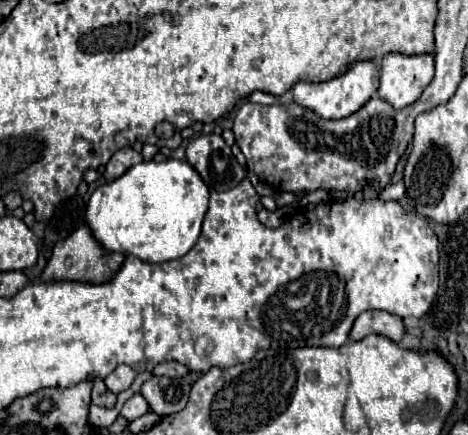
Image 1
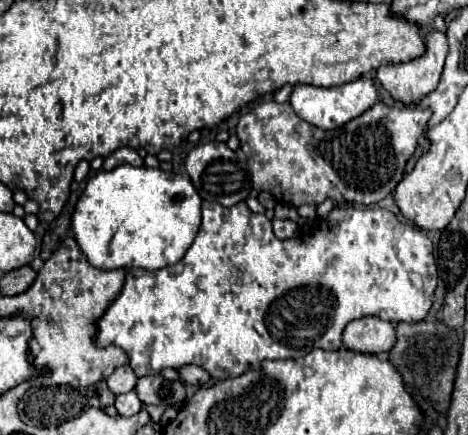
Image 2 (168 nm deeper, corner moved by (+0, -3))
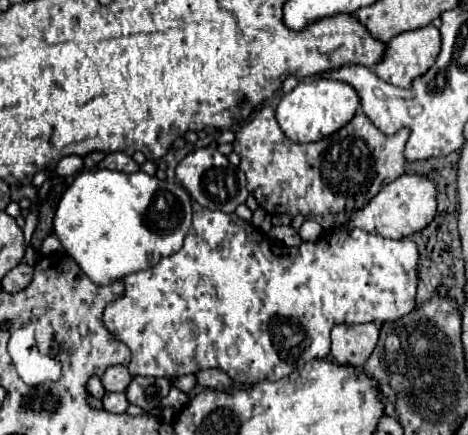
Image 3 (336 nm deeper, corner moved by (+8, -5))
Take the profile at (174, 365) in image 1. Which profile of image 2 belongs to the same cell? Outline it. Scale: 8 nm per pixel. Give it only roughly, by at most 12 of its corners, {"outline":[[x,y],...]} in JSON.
{"outline":[[200,366],[178,368],[184,384],[206,384],[210,376]]}

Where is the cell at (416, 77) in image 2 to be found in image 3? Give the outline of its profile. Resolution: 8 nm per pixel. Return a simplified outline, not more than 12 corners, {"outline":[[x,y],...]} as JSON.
{"outline":[[434,24],[394,36],[374,72],[408,88],[440,52]]}

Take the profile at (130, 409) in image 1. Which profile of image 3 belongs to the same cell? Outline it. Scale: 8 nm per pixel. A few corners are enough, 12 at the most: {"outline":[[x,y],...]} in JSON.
{"outline":[[106,392],[104,410],[124,414],[128,400],[124,392]]}

